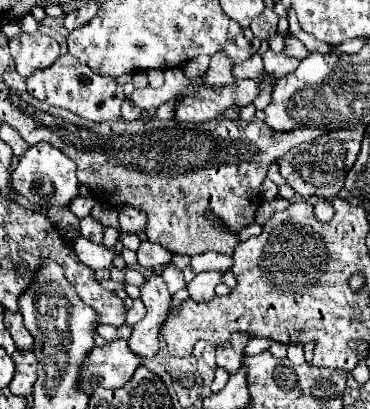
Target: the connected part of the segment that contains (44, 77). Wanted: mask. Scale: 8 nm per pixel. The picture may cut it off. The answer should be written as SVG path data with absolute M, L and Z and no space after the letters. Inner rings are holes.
M64 54L60 56L50 68L42 72L34 72L34 76L28 78L28 92L36 96L42 102L48 102L50 106L66 108L78 116L92 122L106 122L106 120L118 120L120 118L120 106L124 102L122 86L114 82L110 76L98 76L96 72L90 72L86 64L80 64L74 56Z

